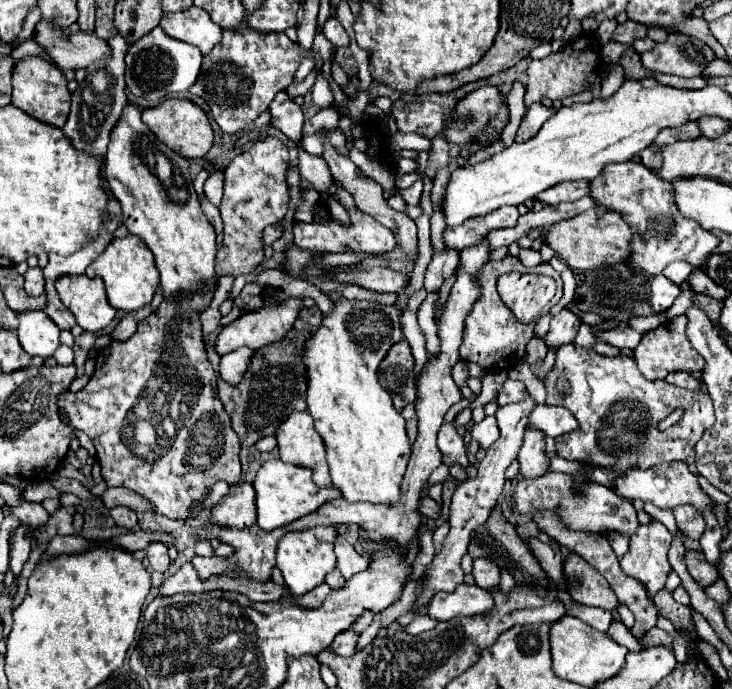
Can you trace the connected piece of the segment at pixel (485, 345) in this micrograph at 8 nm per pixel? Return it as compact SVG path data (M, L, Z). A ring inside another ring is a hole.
M507 254L505 258L501 260L491 260L487 266L483 266L483 272L481 272L481 298L475 302L471 314L467 316L465 320L465 332L463 332L463 344L461 344L461 358L465 362L475 362L479 364L483 370L493 370L493 372L507 372L509 368L513 368L515 364L519 364L523 358L525 358L525 346L531 338L535 338L535 322L531 324L521 324L513 312L503 304L499 292L497 292L497 278L505 272L535 272L535 274L549 274L557 280L557 286L559 286L559 292L555 294L555 300L557 302L561 296L563 296L563 282L561 282L561 276L551 268L551 264L539 264L535 268L527 268L521 264L521 260L517 256L511 256Z

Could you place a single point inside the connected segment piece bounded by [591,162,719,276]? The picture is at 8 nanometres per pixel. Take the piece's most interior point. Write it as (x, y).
(646, 202)

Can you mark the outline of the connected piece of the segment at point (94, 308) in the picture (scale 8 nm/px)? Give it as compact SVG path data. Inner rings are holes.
M67 274L57 280L57 292L61 302L75 314L77 324L83 330L99 332L115 318L115 308L111 308L107 300L105 284L101 278Z

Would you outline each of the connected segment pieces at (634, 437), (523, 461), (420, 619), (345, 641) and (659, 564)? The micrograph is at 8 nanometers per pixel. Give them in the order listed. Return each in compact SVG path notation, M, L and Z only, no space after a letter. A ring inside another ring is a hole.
M563 344L557 350L557 360L553 368L545 374L541 382L547 388L547 404L565 406L579 422L579 430L555 438L557 456L565 460L589 462L599 468L609 468L613 472L627 472L633 468L645 470L645 468L653 468L655 464L673 462L673 460L683 460L691 464L695 462L695 450L693 450L695 442L715 422L711 398L707 394L703 394L701 390L691 392L691 390L671 386L667 380L647 380L635 366L635 360L629 356L605 358L599 356L595 350L579 348L575 344ZM677 408L683 408L681 420L667 430L659 430L659 422Z
M533 426L527 428L517 460L521 464L523 478L539 478L551 470L551 462L549 462L547 452L545 452L543 432L539 432Z
M417 616L409 626L405 626L405 632L417 636L417 634L421 634L421 632L425 632L425 630L431 630L435 624L437 624L435 618L431 620L429 616Z
M349 628L349 630L343 630L339 632L339 636L333 640L331 644L331 650L341 654L341 656L353 656L357 652L357 640L359 640L359 634Z
M653 520L631 536L629 552L621 558L621 570L639 580L649 598L653 598L665 586L665 578L671 572L667 562L671 538L671 532L661 522Z

